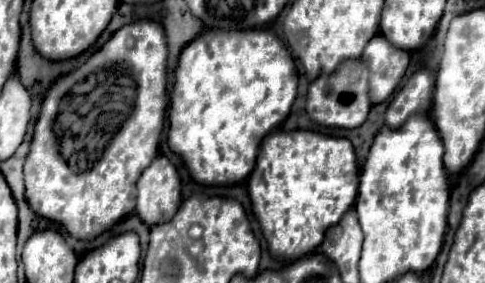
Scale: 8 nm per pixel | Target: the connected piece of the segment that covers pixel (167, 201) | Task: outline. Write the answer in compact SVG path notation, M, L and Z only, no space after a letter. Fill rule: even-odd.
M158 155L138 179L136 215L148 227L170 221L180 207L180 179L176 167Z

